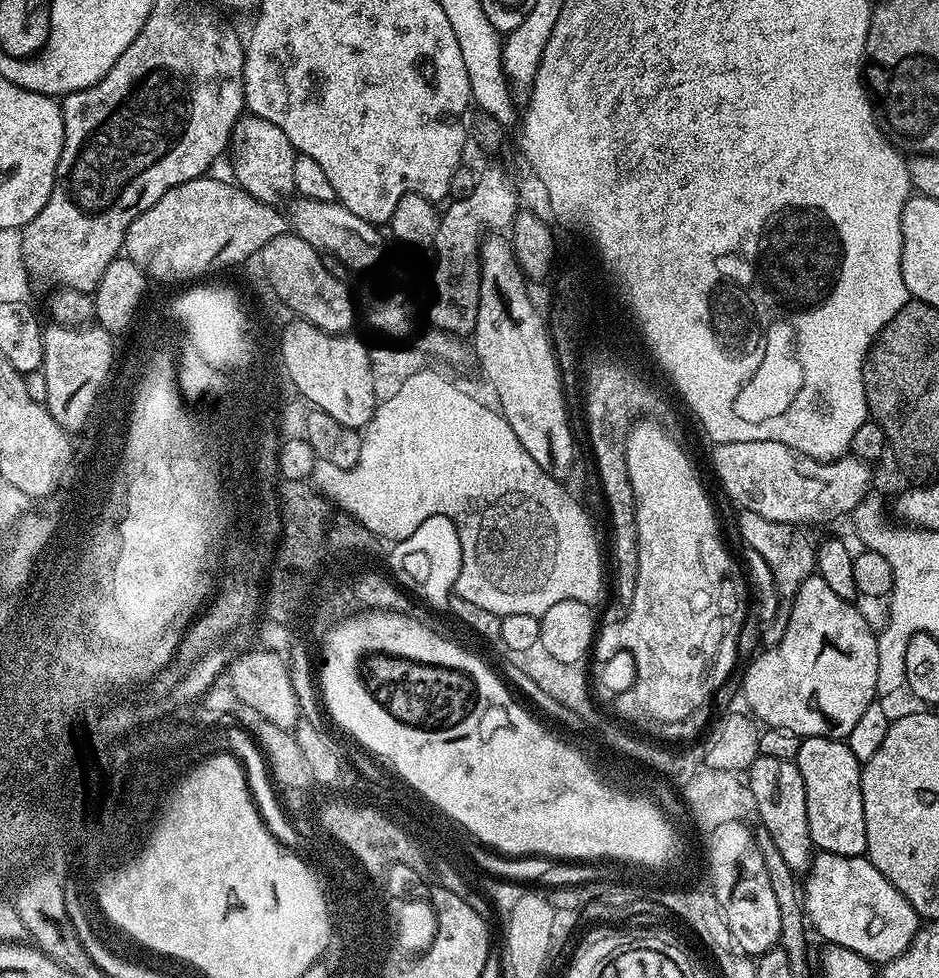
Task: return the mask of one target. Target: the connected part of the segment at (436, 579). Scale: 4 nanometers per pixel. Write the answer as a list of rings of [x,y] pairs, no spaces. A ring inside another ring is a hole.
[[[429,510],[428,516],[422,517],[410,532],[402,534],[385,534],[379,532],[378,526],[368,525],[373,547],[379,547],[384,553],[385,565],[389,565],[406,582],[405,587],[414,590],[431,609],[445,611],[450,599],[450,590],[457,586],[457,580],[465,573],[466,567],[466,542],[460,532],[460,523],[454,522],[450,510]]]

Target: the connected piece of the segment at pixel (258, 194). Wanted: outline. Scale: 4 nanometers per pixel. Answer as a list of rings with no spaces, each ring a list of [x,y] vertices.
[[[251,114],[241,115],[232,127],[230,156],[236,159],[235,183],[255,200],[273,206],[283,205],[283,200],[295,193],[294,162],[298,155],[296,147],[278,126]]]

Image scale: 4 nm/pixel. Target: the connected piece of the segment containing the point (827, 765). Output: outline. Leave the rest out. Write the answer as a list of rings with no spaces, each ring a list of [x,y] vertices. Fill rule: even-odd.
[[[805,736],[794,761],[806,786],[806,818],[810,838],[821,852],[843,856],[864,856],[866,846],[866,814],[862,806],[860,770],[862,761],[854,758],[844,740],[821,736]]]

